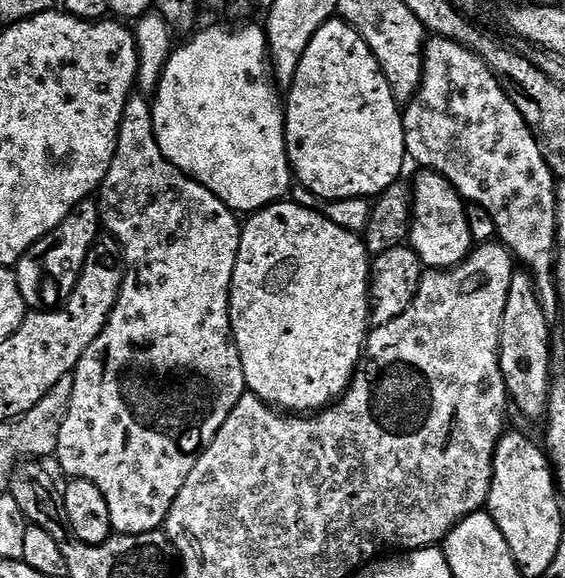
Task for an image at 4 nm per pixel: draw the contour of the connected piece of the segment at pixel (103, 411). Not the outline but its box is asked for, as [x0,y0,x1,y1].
[54,94,246,536]

